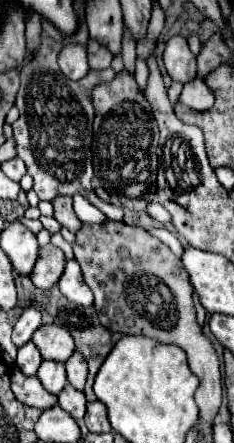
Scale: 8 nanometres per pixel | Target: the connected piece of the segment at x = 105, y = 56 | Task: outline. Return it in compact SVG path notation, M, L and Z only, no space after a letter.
M88 41L88 63L90 69L108 69L112 63L112 53L106 47L100 47L96 41Z

